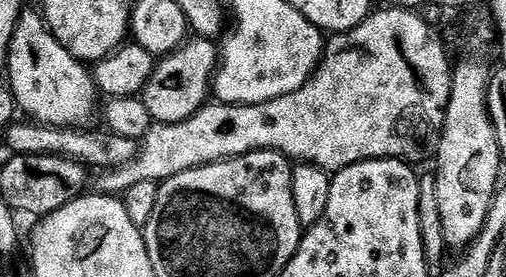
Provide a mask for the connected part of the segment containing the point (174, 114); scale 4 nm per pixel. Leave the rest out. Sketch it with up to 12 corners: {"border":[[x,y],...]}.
{"border":[[191,38],[140,94],[154,123],[182,123],[212,95],[216,47]]}

